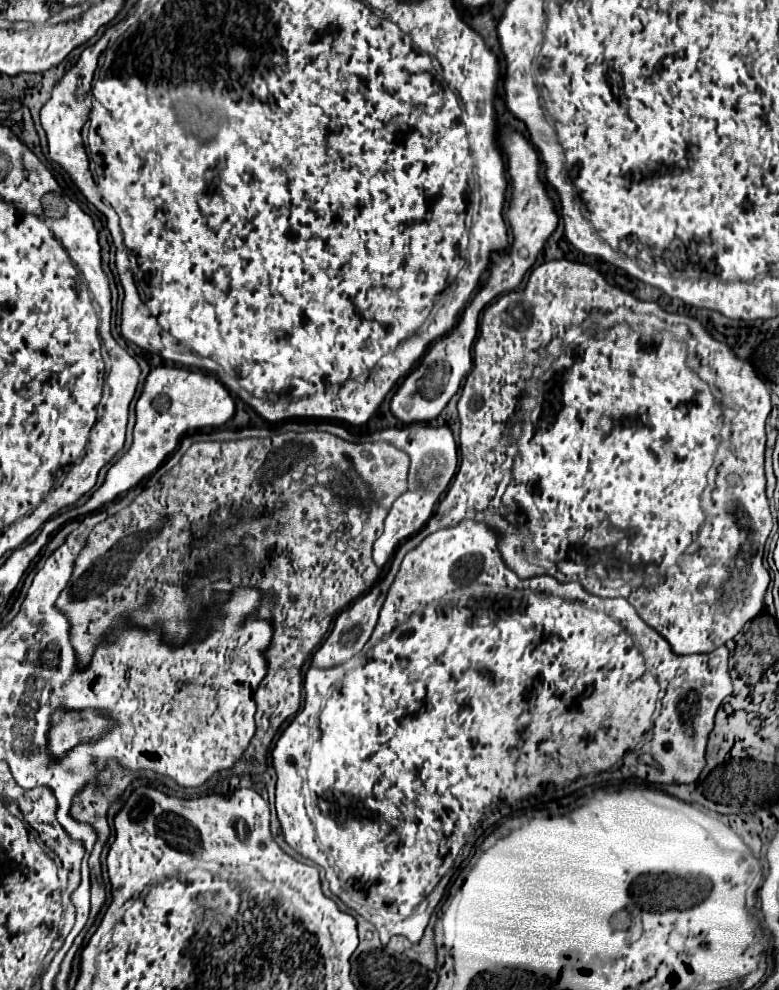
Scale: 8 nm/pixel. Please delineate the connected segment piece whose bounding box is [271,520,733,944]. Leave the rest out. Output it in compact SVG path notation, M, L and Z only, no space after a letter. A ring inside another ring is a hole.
M461 520L457 526L441 528L433 534L429 534L417 548L407 552L401 562L401 568L395 576L395 582L389 588L389 594L387 594L385 604L381 608L375 632L369 638L369 642L365 644L365 648L359 654L355 654L351 660L347 660L345 664L331 666L331 668L311 666L305 672L305 680L303 680L305 706L293 718L293 722L283 730L283 734L279 736L279 740L271 752L273 768L277 772L275 806L279 812L279 822L281 822L281 830L283 830L287 844L295 852L303 854L305 858L311 858L315 864L325 868L325 878L329 880L331 892L347 908L361 914L365 920L369 920L379 930L381 944L387 944L389 938L395 934L405 936L411 944L417 944L421 940L435 906L444 897L454 875L447 870L453 866L459 850L465 846L467 838L475 832L475 828L479 826L485 812L495 810L501 802L507 802L507 806L513 806L521 812L535 814L535 812L541 812L541 810L555 806L561 798L583 788L585 778L591 778L591 782L593 782L595 778L617 780L617 778L637 776L637 778L647 780L651 784L691 784L691 782L695 782L705 766L705 746L707 746L709 732L713 730L715 712L719 710L723 698L733 692L733 684L731 684L731 676L729 676L729 652L725 646L719 646L719 650L713 650L711 654L677 656L671 652L669 642L663 636L659 636L653 628L649 628L625 598L599 598L595 594L589 594L579 582L559 582L557 578L553 578L549 574L541 574L541 576L533 576L533 578L523 580L511 568L507 568L497 544L499 544L497 530L489 528L483 522ZM661 684L663 684L661 712L651 722L653 712L657 708ZM587 686L591 686L589 694L585 692ZM649 730L653 730L653 736L649 742L643 742L645 734ZM641 742L643 742L643 746L635 756L633 752L637 750L637 746ZM641 754L651 754L651 758L659 766L639 764L637 758Z

